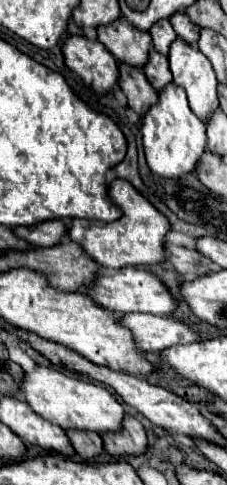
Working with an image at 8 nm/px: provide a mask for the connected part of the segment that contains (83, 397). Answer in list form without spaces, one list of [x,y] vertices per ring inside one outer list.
[[[37,367],[33,373],[25,373],[21,393],[25,395],[27,403],[35,413],[39,413],[49,423],[59,425],[65,431],[79,429],[95,433],[117,433],[123,429],[123,407],[105,387],[67,377],[57,369]]]

